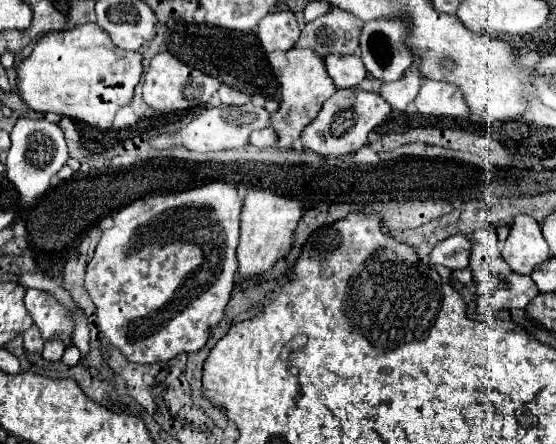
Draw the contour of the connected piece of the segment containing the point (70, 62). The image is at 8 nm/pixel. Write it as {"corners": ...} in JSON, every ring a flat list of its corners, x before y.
{"corners":[[98,24,44,34,32,54,16,68,18,94,36,112,54,112,98,128,110,128,118,108,130,104,142,76,142,54,112,44]]}

